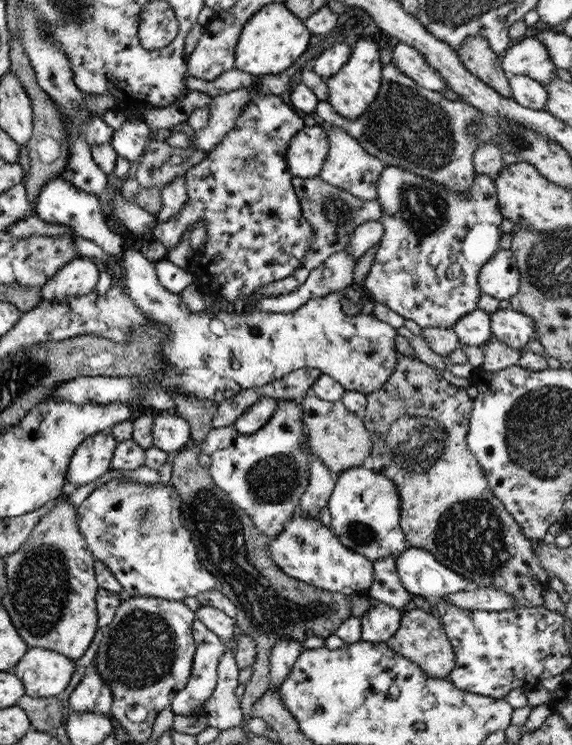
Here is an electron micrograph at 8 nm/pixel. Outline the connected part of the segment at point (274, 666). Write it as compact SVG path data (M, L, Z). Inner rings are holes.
M280 637L272 649L270 649L270 674L269 679L276 688L284 683L284 679L288 678L298 655L303 651L304 646L300 642L288 638Z

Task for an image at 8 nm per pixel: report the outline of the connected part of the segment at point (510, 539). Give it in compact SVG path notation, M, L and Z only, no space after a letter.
M399 354L399 362L394 373L390 374L390 378L388 378L388 381L380 389L366 395L366 399L367 406L359 415L372 439L371 456L367 465L374 473L384 475L396 484L401 502L399 524L408 545L427 550L430 554L434 555L434 558L440 564L444 564L446 568L454 570L462 578L474 582L476 584L475 588L496 588L496 590L504 590L504 592L511 594L513 597L513 609L543 607L545 605L543 594L549 588L549 574L538 562L536 551L534 551L534 541L522 534L520 524L514 520L514 517L504 508L504 505L494 496L488 486L484 470L479 466L478 460L474 457L470 448L468 448L466 437L469 429L470 413L472 413L473 409L473 399L468 396L467 390L448 383L445 378L442 378L442 374L438 373L436 369L427 366L416 356L406 357Z

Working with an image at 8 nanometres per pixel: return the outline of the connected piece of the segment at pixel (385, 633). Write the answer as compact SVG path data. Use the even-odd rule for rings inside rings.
M370 596L366 597L371 608L361 618L361 640L376 644L387 643L400 628L404 611L374 601Z

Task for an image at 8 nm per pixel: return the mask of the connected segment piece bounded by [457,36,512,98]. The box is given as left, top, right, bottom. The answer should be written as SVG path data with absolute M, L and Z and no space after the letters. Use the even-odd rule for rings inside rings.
M468 36L457 51L461 63L482 82L511 98L509 77L502 70L499 56L490 48L489 42L480 36Z

